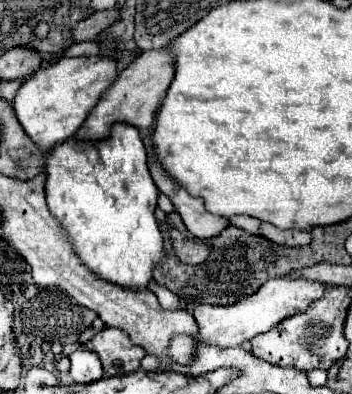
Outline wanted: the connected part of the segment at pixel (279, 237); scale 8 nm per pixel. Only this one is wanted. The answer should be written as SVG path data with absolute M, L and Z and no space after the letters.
M262 223L260 225L260 235L276 245L284 245L284 247L302 247L310 243L310 231L300 231L300 229L278 229L270 223Z

